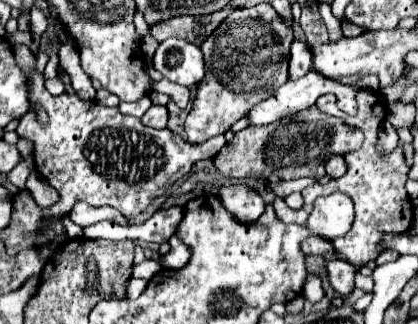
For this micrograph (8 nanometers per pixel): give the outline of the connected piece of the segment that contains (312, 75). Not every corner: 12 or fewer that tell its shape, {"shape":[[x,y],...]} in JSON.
{"shape":[[318,71],[286,81],[248,113],[250,125],[268,125],[334,93],[352,115],[358,89],[378,91],[372,73],[354,85]]}

